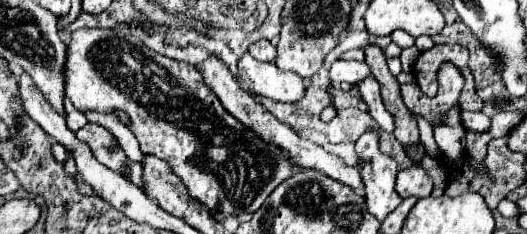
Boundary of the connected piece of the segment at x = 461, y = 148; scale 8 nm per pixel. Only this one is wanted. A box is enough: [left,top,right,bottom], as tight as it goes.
[433,125,466,161]

